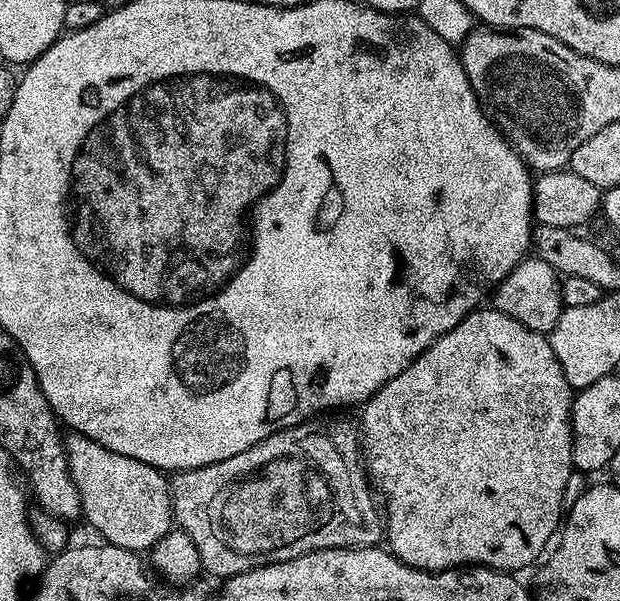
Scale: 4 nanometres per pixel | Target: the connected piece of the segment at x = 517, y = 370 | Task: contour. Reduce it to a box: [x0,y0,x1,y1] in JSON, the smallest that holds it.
[362,308,574,572]

